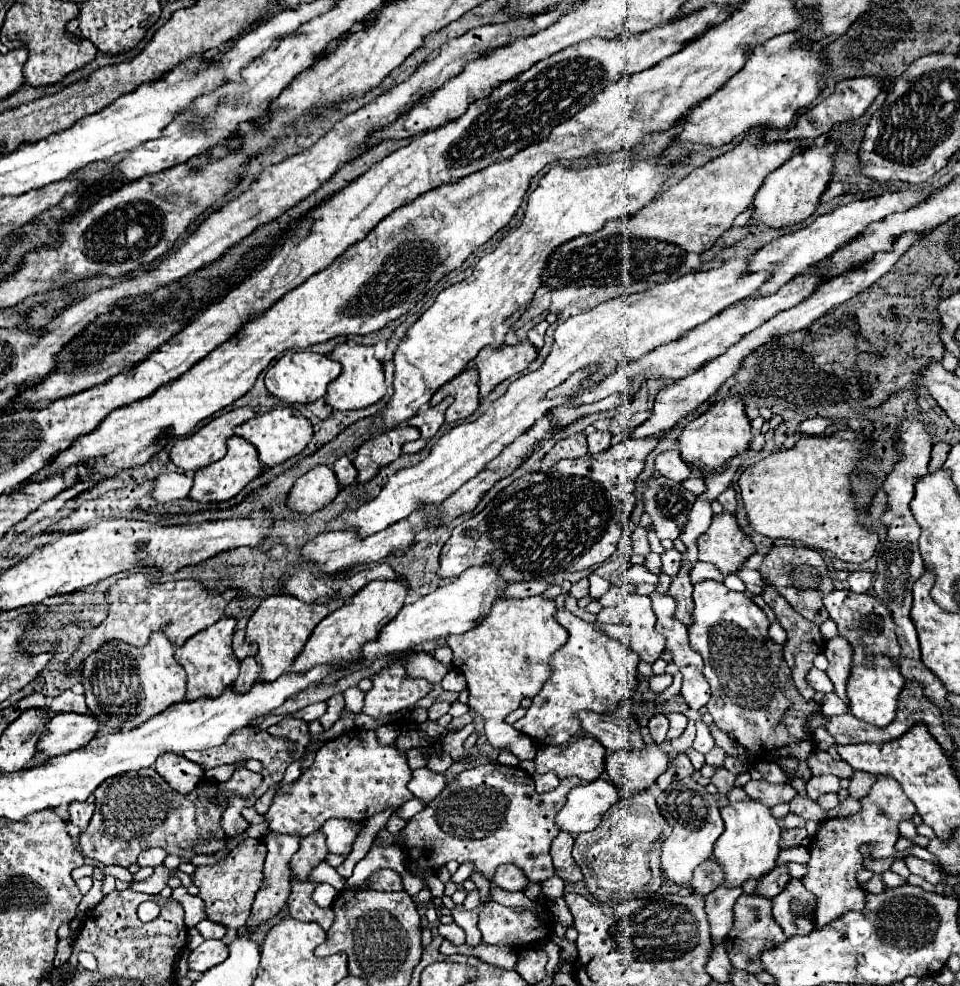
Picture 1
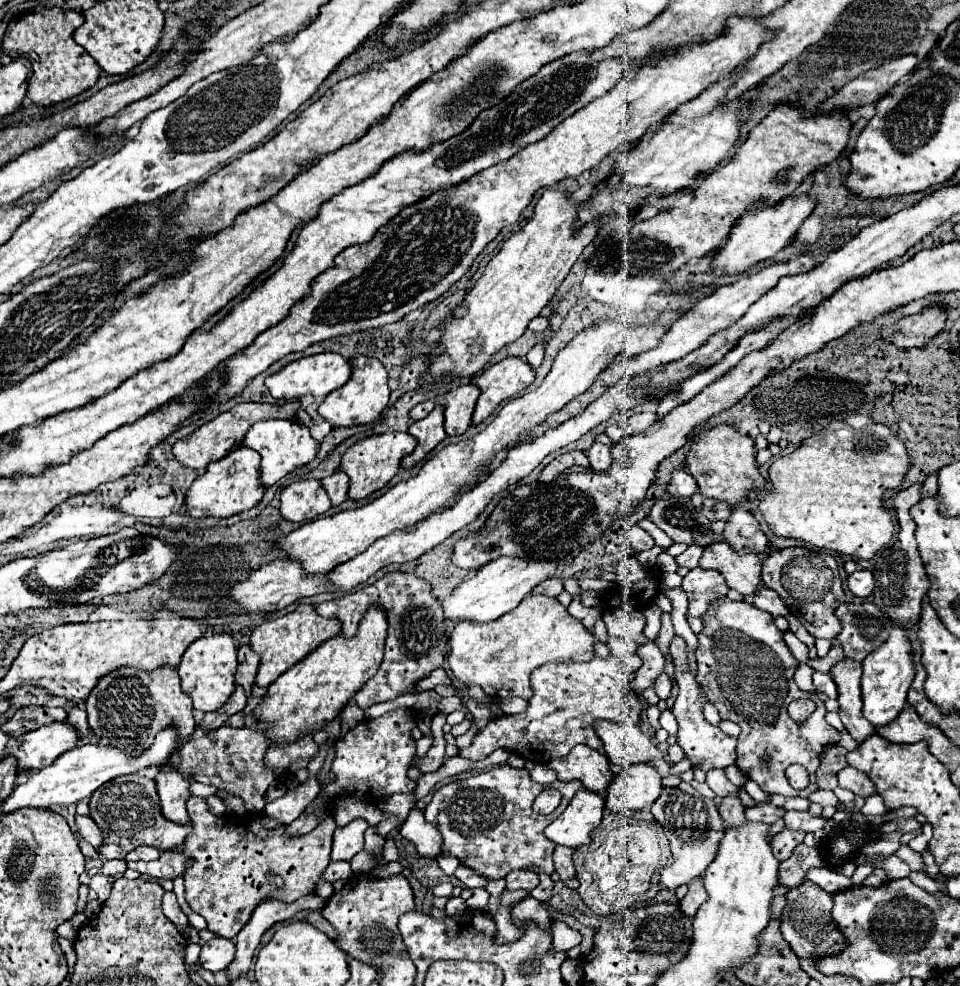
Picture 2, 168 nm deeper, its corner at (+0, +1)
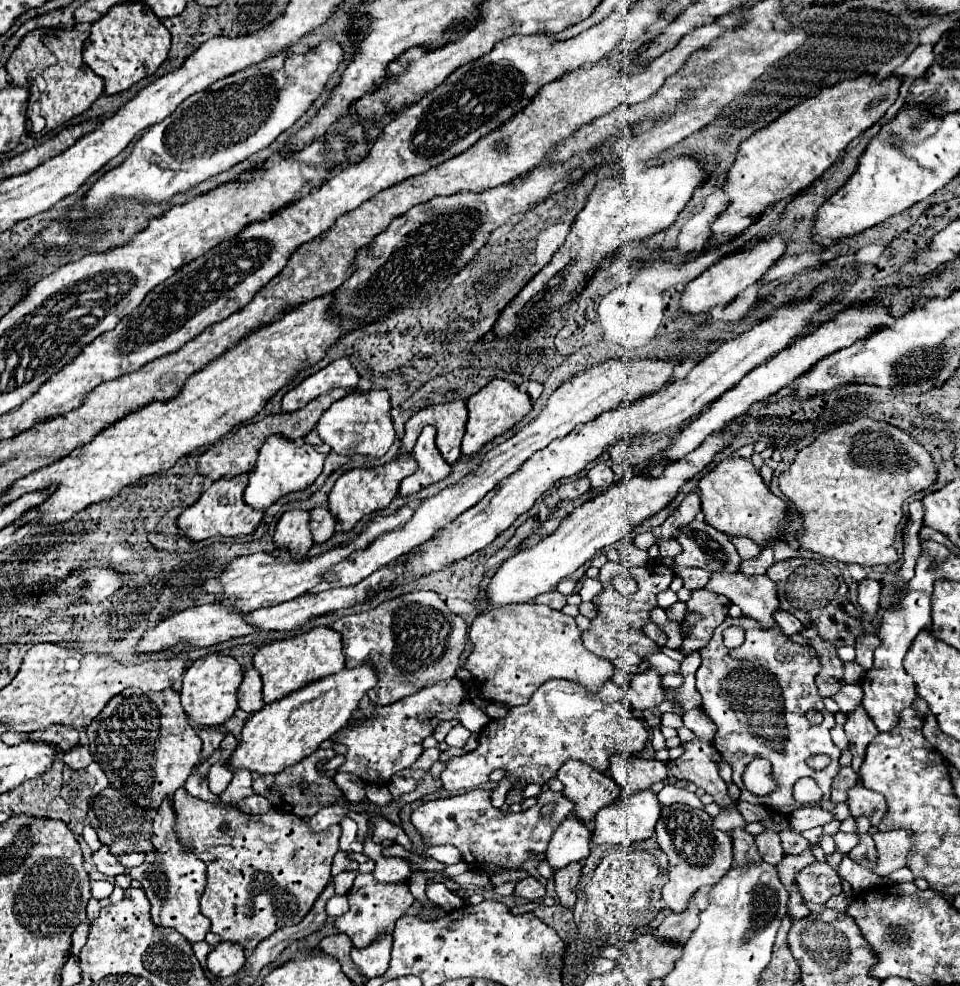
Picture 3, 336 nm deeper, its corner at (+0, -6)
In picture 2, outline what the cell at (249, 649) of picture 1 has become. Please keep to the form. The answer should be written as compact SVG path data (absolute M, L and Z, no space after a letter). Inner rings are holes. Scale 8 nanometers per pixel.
M241 646L239 648L239 666L237 666L235 680L245 690L247 698L251 696L251 688L255 684L257 668L259 668L259 656L249 646Z

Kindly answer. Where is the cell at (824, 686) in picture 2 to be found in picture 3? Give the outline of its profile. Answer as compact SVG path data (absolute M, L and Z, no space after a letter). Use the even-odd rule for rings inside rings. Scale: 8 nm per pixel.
M841 685L839 691L833 695L833 701L839 705L839 711L851 713L863 697L863 689L859 685Z

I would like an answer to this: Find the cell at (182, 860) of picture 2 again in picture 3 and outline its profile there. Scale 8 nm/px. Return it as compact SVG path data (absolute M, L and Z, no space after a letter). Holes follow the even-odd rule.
M163 799L163 807L155 811L151 841L155 853L147 853L143 865L131 869L129 875L137 879L145 889L151 901L153 923L179 931L189 943L203 941L209 931L209 919L199 911L199 897L205 889L207 867L201 859L197 859L197 855L193 855L193 851L187 851L179 841L179 835L175 831L175 809L169 799Z

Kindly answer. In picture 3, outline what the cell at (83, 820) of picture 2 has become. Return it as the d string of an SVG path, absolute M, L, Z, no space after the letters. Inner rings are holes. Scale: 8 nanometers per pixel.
M101 843L101 847L93 853L93 863L97 865L97 871L101 871L101 873L105 873L105 875L109 875L109 877L115 877L115 875L119 875L119 873L127 873L127 869L125 867L117 867L117 859L115 857L111 857L111 853L107 851L107 845L103 845Z

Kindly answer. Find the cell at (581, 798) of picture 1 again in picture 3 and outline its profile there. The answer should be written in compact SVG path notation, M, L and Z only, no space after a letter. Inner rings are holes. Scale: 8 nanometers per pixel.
M567 817L553 833L549 847L547 847L547 861L557 871L571 861L583 861L589 857L589 843L591 843L591 827L581 819Z

